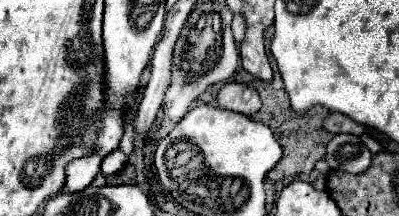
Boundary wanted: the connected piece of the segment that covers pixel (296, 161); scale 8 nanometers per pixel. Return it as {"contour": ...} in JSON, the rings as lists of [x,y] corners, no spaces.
{"contour":[[[275,76],[275,80],[273,80],[271,84],[265,84],[265,82],[255,80],[255,78],[249,78],[247,84],[253,86],[253,88],[259,92],[261,100],[263,100],[261,110],[253,116],[253,120],[267,124],[267,126],[273,130],[277,142],[279,142],[281,148],[283,148],[283,160],[267,174],[267,178],[277,182],[277,180],[283,180],[283,178],[287,178],[287,176],[309,174],[309,172],[315,168],[317,160],[325,158],[325,144],[333,138],[333,134],[331,134],[331,132],[325,132],[325,128],[323,128],[323,122],[325,122],[325,118],[329,116],[329,110],[327,110],[327,108],[313,108],[305,118],[297,116],[297,114],[293,112],[291,104],[289,104],[289,98],[287,98],[287,92],[285,92],[285,88],[283,88],[281,76]]]}

